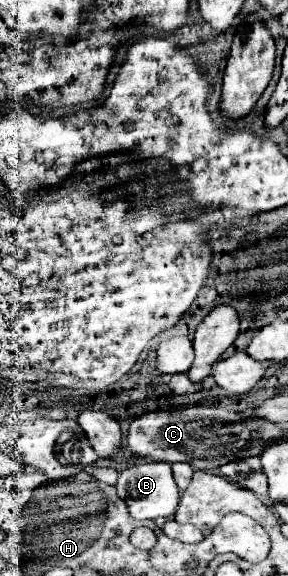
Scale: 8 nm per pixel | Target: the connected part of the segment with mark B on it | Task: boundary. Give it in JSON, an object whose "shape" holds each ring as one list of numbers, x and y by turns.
{"shape":[[143,463,125,469,117,481,117,495,125,501,133,519,157,519,173,517,179,505,179,489,171,475,171,463]]}

